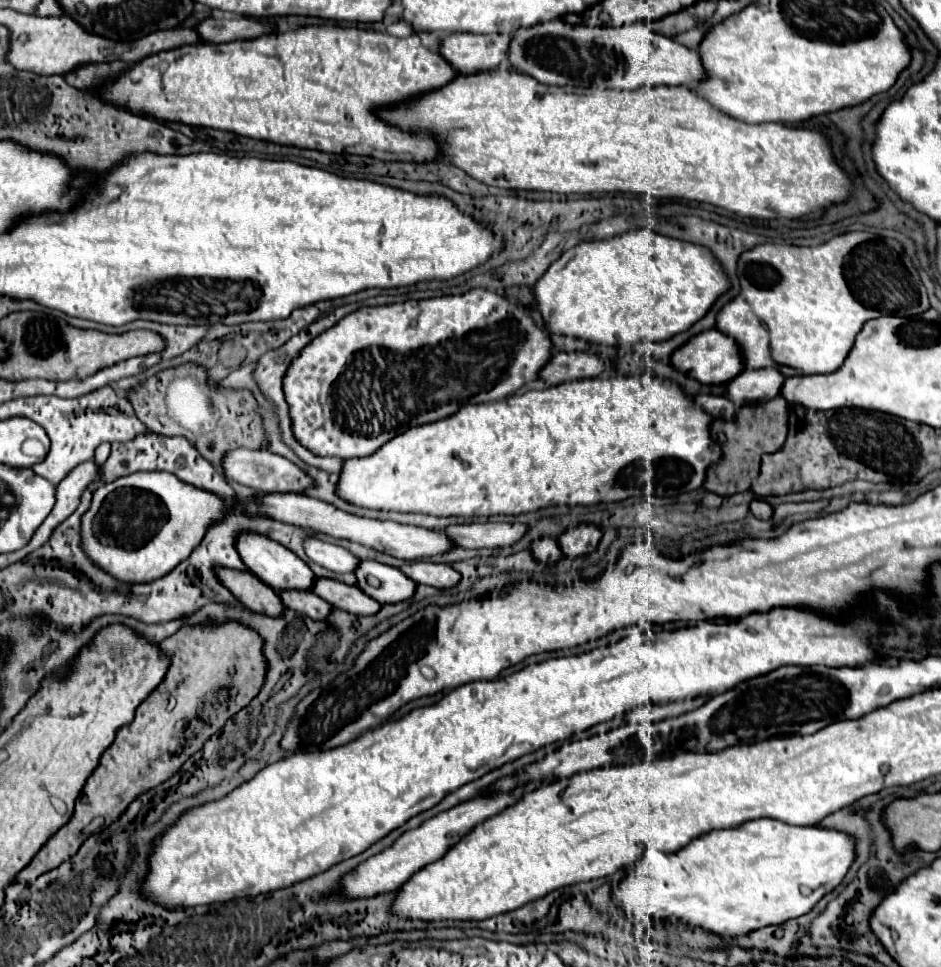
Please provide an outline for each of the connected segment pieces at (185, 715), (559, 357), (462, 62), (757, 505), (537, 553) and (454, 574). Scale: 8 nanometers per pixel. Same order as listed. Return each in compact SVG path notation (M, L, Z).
M229 622L223 626L211 626L211 628L183 626L179 632L165 638L161 642L161 652L171 662L165 678L149 694L149 698L137 708L135 720L129 726L123 726L117 732L115 742L103 752L97 770L89 776L87 784L83 786L83 790L79 794L79 800L75 800L75 812L73 812L71 820L63 828L59 828L59 832L55 836L51 836L51 840L35 854L31 864L27 864L27 868L23 868L23 872L19 872L15 882L35 880L37 876L45 874L47 870L53 870L55 866L59 866L61 862L71 858L79 850L83 840L95 832L91 822L97 816L103 816L101 828L107 828L115 818L119 818L119 814L129 806L129 802L133 802L139 794L147 792L149 788L155 788L161 782L165 782L167 778L171 778L189 756L193 756L197 750L201 750L205 740L211 738L223 726L223 722L227 722L227 718L231 718L243 706L247 706L259 692L263 678L265 678L265 658L261 654L261 648L263 648L261 636L237 622Z
M555 352L539 370L539 378L549 384L561 384L577 378L595 378L607 370L607 362L587 352Z
M447 34L441 38L439 54L461 76L495 68L505 60L509 36L501 34Z
M753 500L751 502L751 514L759 520L771 520L773 506L769 506L765 500Z
M541 538L537 542L531 544L531 554L537 562L543 562L543 564L557 564L561 558L563 558L563 552L557 544L557 540L553 538Z
M409 562L401 570L417 584L427 584L433 588L453 588L461 582L461 574L447 564L431 564L431 562L411 564Z

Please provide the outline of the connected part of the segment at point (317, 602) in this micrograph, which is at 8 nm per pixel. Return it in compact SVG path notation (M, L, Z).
M279 592L279 596L287 608L311 620L327 620L331 614L331 606L313 592Z

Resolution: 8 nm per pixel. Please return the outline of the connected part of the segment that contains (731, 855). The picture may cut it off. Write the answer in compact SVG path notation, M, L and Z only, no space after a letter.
M751 820L731 830L707 832L675 854L657 854L655 858L637 862L625 880L615 888L617 904L647 928L649 918L679 918L689 926L703 926L711 932L727 936L747 934L769 924L783 924L791 918L811 912L825 896L825 890L837 888L851 864L855 862L855 838L845 832L815 826L789 826L781 820Z

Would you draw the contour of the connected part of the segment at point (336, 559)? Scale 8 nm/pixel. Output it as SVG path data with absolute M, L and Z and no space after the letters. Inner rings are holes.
M311 538L305 542L305 554L319 566L333 570L337 574L347 574L347 572L355 572L355 568L359 568L359 558L353 556L349 550L345 550L339 544L331 544L331 542L323 542L319 538Z

